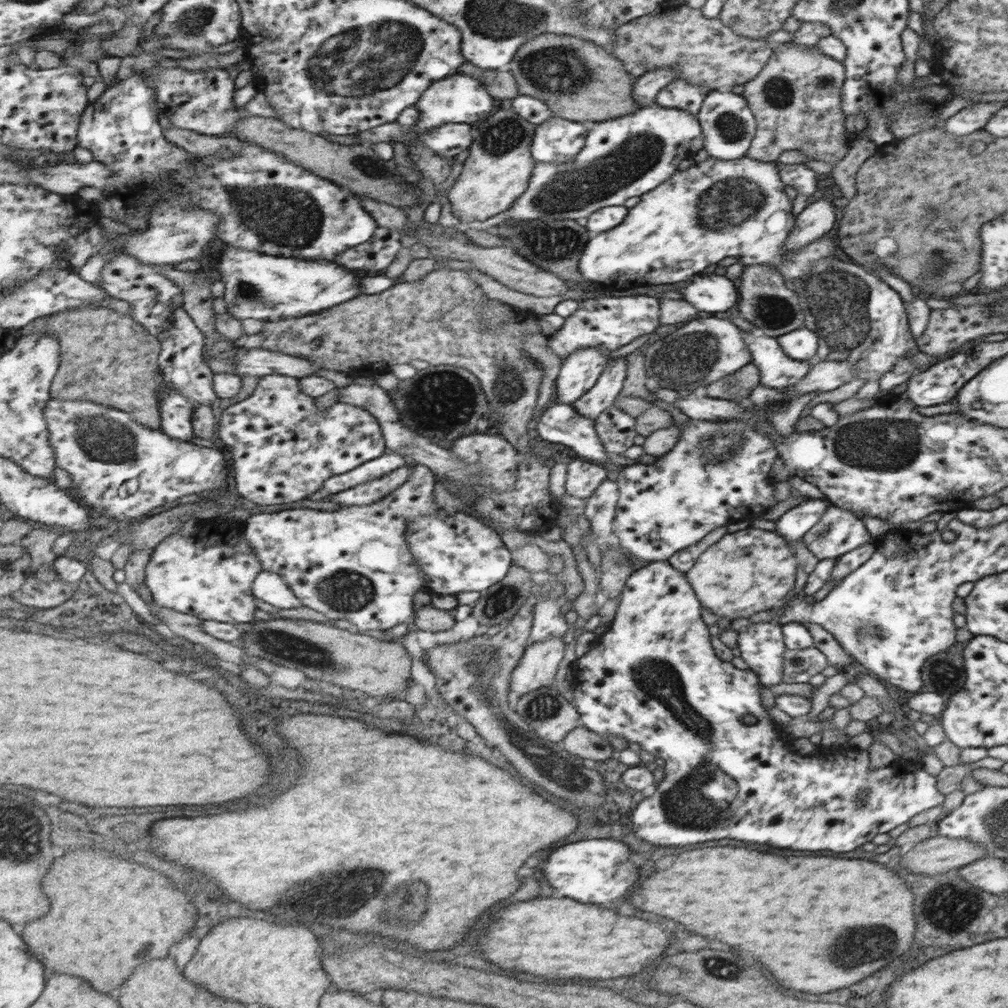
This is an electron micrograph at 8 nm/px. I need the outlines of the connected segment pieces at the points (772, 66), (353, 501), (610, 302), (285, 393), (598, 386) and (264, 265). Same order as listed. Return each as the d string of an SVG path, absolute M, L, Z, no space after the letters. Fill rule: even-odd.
M793 43L772 45L772 54L767 64L755 78L743 85L743 92L740 94L746 100L755 121L754 135L744 156L770 163L777 161L782 152L795 149L813 160L833 165L839 162L847 154L852 138L843 126L843 101L840 90L844 80L841 62L825 56L819 48Z
M409 464L409 466L401 467L397 471L389 472L383 478L366 482L355 488L345 490L345 492L338 492L329 501L344 506L375 504L395 492L399 487L404 486L412 472L413 464Z
M641 294L620 297L597 297L579 302L576 312L564 319L559 331L547 336L549 350L560 359L569 356L576 348L598 348L598 350L615 350L629 344L637 336L648 335L658 326L659 296Z
M276 374L260 377L252 395L222 411L218 434L232 453L237 492L263 506L308 499L317 490L324 489L324 482L329 478L353 471L389 451L384 429L373 413L344 402L322 410L320 402L304 391L300 379Z
M625 357L611 359L597 377L595 384L574 400L571 406L585 418L593 420L605 408L613 406L626 377Z
M225 244L225 254L221 258L221 264L217 270L222 282L225 284L223 295L227 312L241 321L246 319L274 320L278 318L305 317L327 311L331 307L339 307L348 303L362 294L362 277L365 273L342 267L335 262L327 260L307 262L307 260L295 260L295 258L283 258L283 256L269 256L261 252L253 252L251 249L241 249Z

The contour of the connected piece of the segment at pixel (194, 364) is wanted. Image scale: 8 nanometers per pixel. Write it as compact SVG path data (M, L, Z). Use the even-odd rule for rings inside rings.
M125 253L107 261L100 279L102 282L99 287L107 289L111 297L127 301L132 308L134 320L149 328L153 336L161 341L162 353L158 365L164 380L174 388L179 388L189 400L196 400L199 405L216 406L220 398L213 386L214 372L203 360L205 336L180 305L183 300L181 287L161 274L161 265L141 263L139 259Z

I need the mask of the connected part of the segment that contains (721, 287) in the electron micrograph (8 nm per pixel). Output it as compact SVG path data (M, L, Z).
M715 273L695 276L681 288L683 300L701 312L715 312L725 315L725 310L735 306L737 292L725 275L715 276Z

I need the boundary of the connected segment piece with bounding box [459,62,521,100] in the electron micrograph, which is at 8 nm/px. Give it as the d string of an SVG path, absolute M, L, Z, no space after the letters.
M466 62L459 72L480 80L494 99L514 99L516 96L521 95L517 79L509 69L490 71L472 62Z

